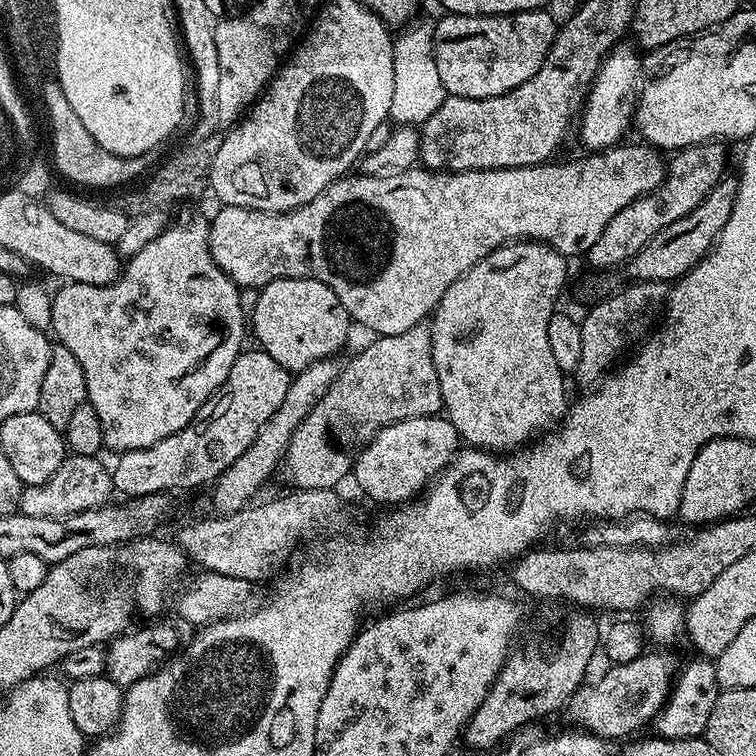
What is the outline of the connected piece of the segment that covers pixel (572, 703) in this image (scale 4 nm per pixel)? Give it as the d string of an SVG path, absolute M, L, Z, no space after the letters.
M651 652L634 658L629 664L613 664L596 681L581 684L568 700L566 714L577 729L590 732L605 742L619 736L631 737L643 724L651 725L664 708L672 691L678 663L668 652Z

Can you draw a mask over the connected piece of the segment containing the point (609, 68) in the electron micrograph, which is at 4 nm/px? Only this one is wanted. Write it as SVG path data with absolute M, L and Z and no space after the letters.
M617 46L612 49L611 53L604 57L604 62L596 72L596 79L592 81L586 92L586 99L582 104L582 111L578 116L578 124L580 120L580 140L585 144L588 150L603 150L611 148L623 141L624 136L634 124L634 113L636 111L636 98L638 89L642 83L642 60L638 55L637 49L624 48L625 46Z

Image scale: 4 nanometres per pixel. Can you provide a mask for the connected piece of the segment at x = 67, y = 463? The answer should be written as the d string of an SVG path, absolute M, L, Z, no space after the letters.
M65 455L62 466L58 466L49 480L27 485L21 491L18 511L30 518L62 518L105 507L113 499L114 489L109 465L104 465L102 461L94 456Z

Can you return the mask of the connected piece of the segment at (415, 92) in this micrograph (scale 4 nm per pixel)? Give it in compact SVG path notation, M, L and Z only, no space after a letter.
M417 19L403 29L401 36L392 41L394 54L394 98L390 98L388 115L396 126L422 126L442 106L445 98L442 78L438 74L438 62L434 58L433 21Z

